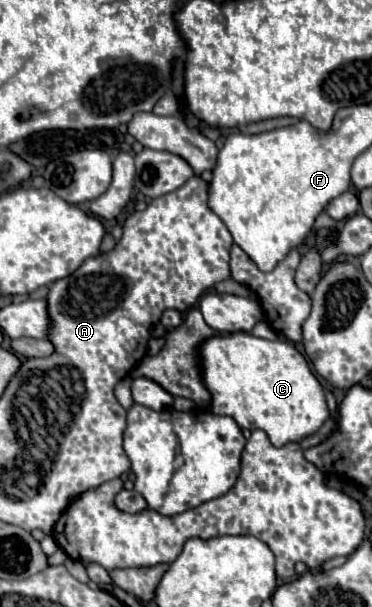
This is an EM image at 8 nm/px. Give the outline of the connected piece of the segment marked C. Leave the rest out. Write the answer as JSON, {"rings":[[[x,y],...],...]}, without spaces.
{"rings":[[[245,332],[215,336],[201,344],[203,382],[213,396],[211,412],[231,416],[245,430],[265,430],[275,446],[313,436],[329,418],[325,390],[307,360],[285,340],[263,340]]]}

